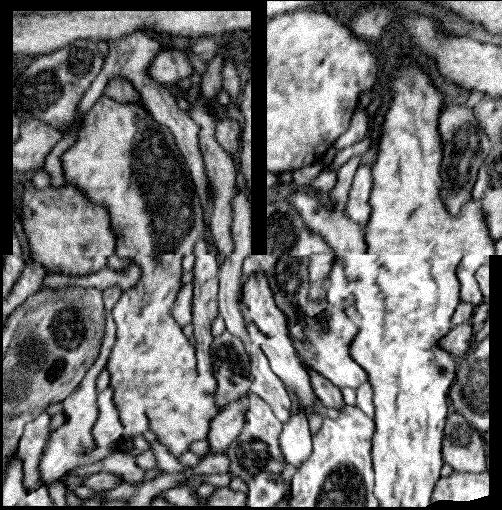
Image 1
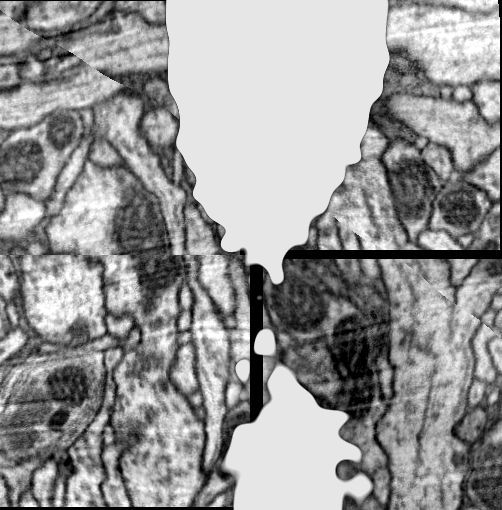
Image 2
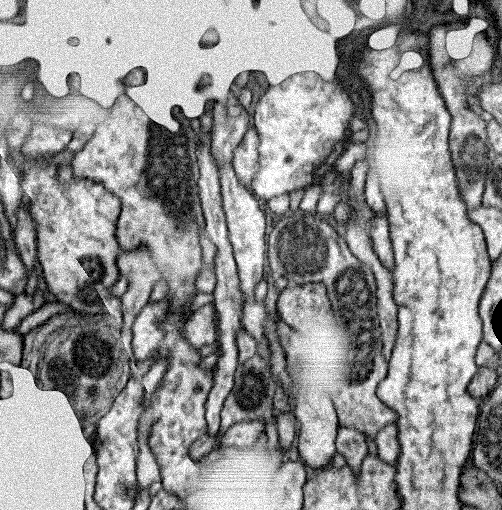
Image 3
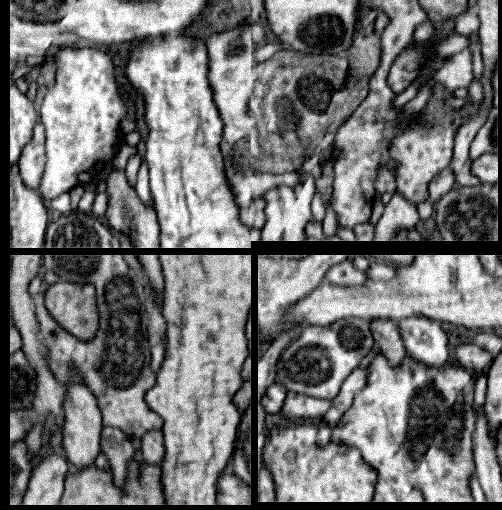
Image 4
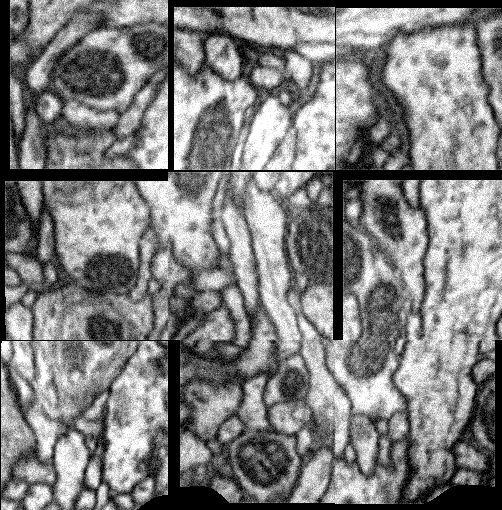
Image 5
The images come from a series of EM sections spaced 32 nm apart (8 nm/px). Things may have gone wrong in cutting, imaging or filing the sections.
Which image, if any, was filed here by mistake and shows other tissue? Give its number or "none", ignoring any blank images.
none

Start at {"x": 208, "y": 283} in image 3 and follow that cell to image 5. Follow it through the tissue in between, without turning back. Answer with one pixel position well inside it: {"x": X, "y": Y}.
{"x": 207, "y": 281}

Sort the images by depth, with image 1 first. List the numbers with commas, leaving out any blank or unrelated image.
1, 2, 3, 4, 5

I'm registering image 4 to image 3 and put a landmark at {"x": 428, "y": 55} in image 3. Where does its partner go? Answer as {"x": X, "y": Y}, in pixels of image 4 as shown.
{"x": 204, "y": 67}

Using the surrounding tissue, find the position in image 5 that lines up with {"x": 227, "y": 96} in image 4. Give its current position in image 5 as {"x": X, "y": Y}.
{"x": 497, "y": 96}

